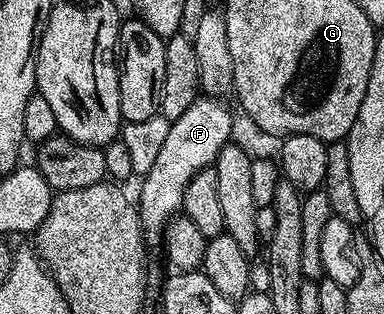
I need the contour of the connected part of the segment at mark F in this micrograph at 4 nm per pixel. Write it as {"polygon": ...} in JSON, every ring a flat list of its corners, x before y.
{"polygon":[[198,95,195,103,169,123,167,139,155,159,155,167,144,174,141,185,141,201,139,197,139,212,144,229,146,242,160,242,163,230,174,217,181,213,183,191,187,191,187,183,201,169,207,169,216,161,219,151,230,144,233,133,233,113,225,106,224,100,208,95]]}

